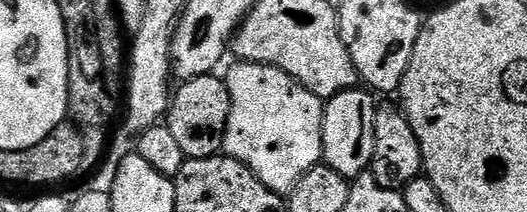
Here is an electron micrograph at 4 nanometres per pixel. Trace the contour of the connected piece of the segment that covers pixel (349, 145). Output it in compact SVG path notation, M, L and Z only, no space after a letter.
M360 87L340 92L324 101L323 130L321 131L321 155L324 163L339 174L356 178L370 171L375 154L375 114L378 101L374 93Z

